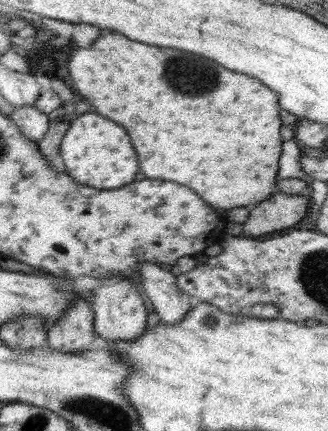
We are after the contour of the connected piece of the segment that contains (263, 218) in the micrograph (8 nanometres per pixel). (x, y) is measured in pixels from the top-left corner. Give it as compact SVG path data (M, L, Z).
M273 193L265 202L255 208L250 207L247 221L243 223L243 231L252 238L289 228L297 224L307 212L307 197Z

